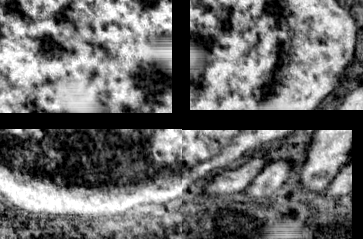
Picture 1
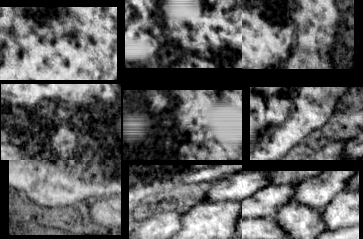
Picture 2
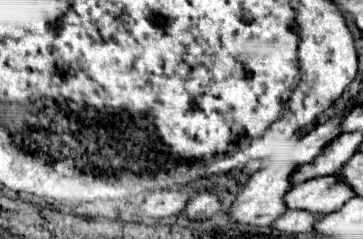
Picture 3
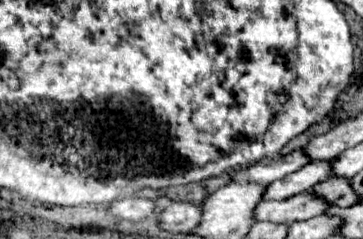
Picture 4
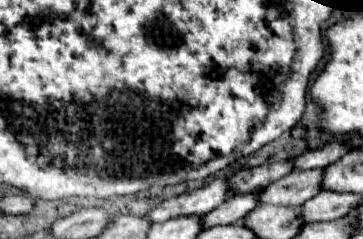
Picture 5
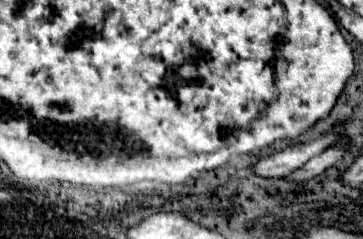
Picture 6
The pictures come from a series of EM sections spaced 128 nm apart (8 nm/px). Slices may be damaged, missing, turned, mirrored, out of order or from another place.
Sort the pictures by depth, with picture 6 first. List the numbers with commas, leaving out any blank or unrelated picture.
6, 1, 3, 4, 2, 5

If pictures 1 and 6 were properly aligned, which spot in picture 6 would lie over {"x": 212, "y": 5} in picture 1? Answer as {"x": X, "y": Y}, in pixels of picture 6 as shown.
{"x": 217, "y": 17}

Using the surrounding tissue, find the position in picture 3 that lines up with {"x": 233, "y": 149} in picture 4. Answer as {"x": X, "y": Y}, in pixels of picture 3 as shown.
{"x": 235, "y": 149}

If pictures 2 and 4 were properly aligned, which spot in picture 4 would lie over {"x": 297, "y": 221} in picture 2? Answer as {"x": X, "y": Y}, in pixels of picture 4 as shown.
{"x": 300, "y": 208}

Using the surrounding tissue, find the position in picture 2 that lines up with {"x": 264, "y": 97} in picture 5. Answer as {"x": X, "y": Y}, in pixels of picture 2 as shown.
{"x": 273, "y": 103}

